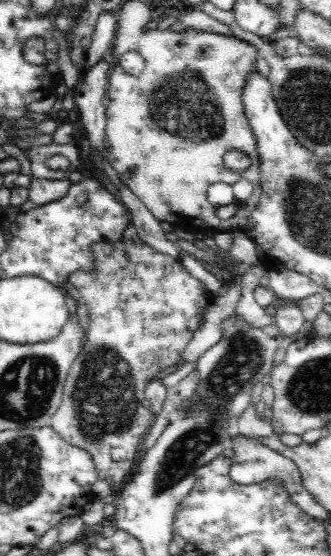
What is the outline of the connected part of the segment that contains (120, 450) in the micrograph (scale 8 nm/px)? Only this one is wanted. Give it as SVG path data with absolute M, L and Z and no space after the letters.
M132 224L124 230L124 235L121 237L119 243L91 243L92 255L94 263L88 271L81 271L71 273L66 280L71 282L73 286L80 292L80 298L85 302L86 309L89 315L89 329L87 330L87 340L85 340L85 346L81 350L81 353L77 356L77 359L73 362L69 374L67 376L64 394L61 402L61 406L57 408L57 412L52 416L51 427L53 431L57 432L57 435L61 436L65 442L76 446L77 448L85 449L93 461L95 461L95 467L97 468L97 479L107 480L115 489L123 485L125 475L129 476L133 466L135 466L135 456L137 456L137 448L139 444L143 442L145 435L149 431L150 427L154 424L153 414L151 410L143 407L143 404L139 402L144 397L145 388L147 384L151 382L153 377L163 375L166 371L174 369L178 365L182 358L182 353L185 351L187 344L191 341L194 333L198 330L198 326L202 322L201 316L205 312L205 308L214 301L214 295L211 291L207 290L203 283L197 278L194 278L181 263L181 258L171 258L170 256L161 254L155 251L147 243L143 242L143 239L139 237L135 227Z

